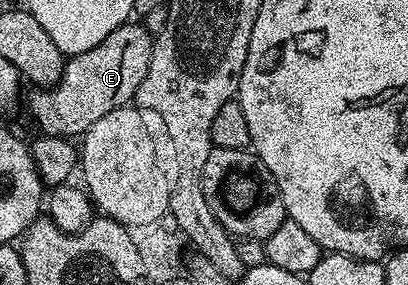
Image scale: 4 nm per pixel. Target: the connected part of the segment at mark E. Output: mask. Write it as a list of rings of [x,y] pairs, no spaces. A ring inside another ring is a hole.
[[[140,21],[124,22],[107,40],[82,54],[74,54],[62,68],[62,78],[48,89],[34,89],[29,98],[29,114],[41,134],[76,139],[84,136],[97,120],[136,99],[139,84],[151,64],[154,35]]]

